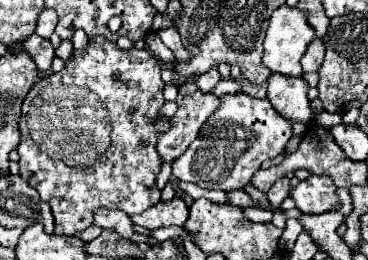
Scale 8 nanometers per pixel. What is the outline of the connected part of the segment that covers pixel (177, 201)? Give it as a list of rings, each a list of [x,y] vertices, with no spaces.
[[[180,196],[172,198],[170,202],[162,202],[160,200],[158,204],[154,204],[148,210],[144,210],[142,214],[132,216],[134,224],[144,226],[148,230],[166,228],[166,226],[180,226],[180,228],[184,228],[186,220],[188,220],[188,206],[186,206],[186,202]]]

